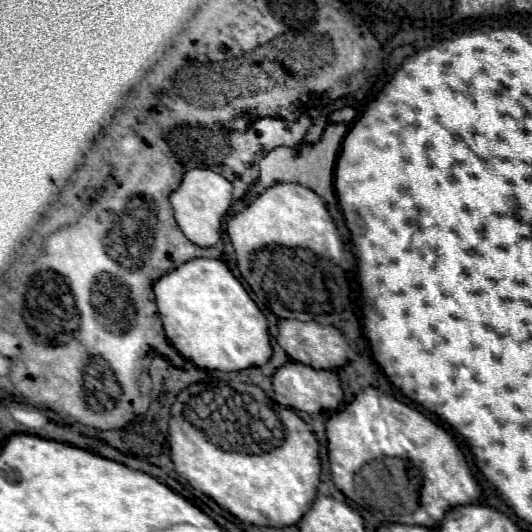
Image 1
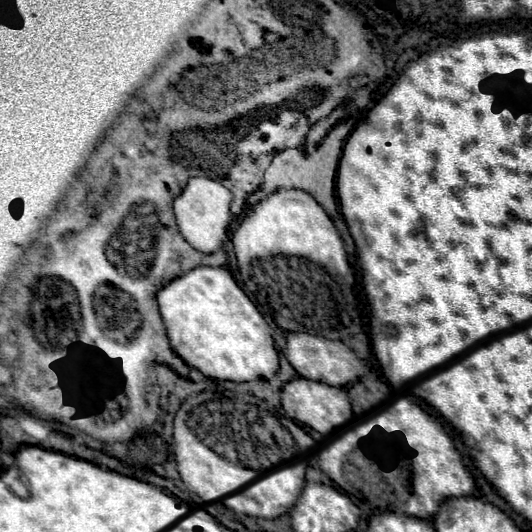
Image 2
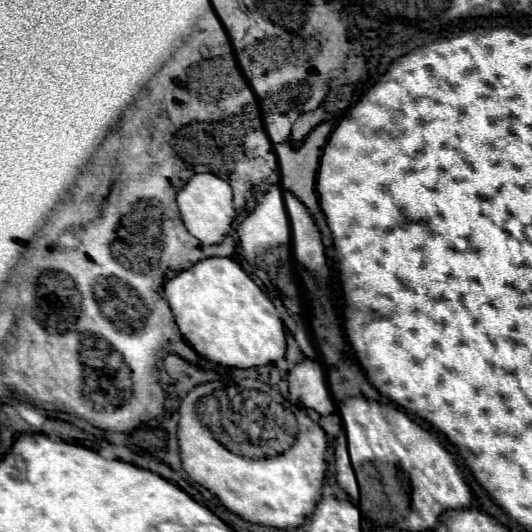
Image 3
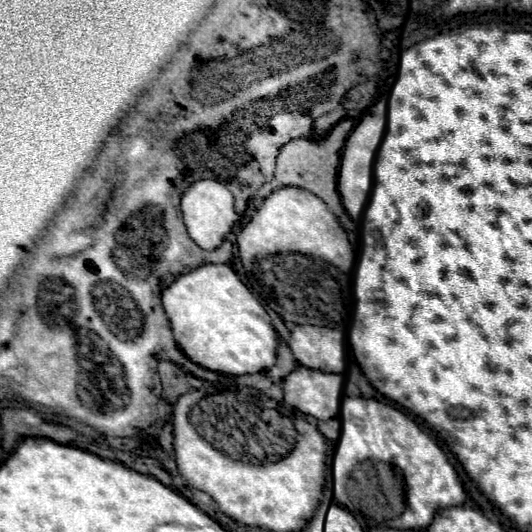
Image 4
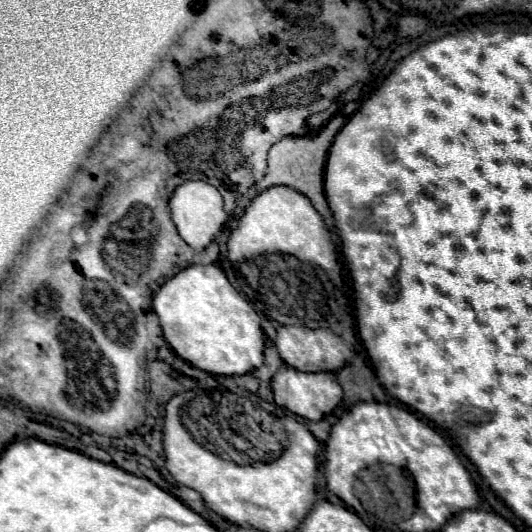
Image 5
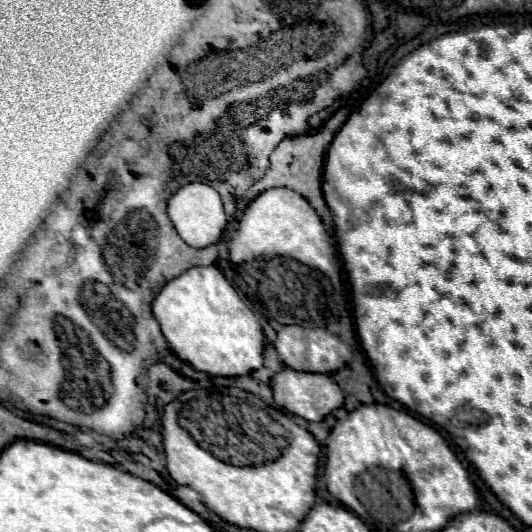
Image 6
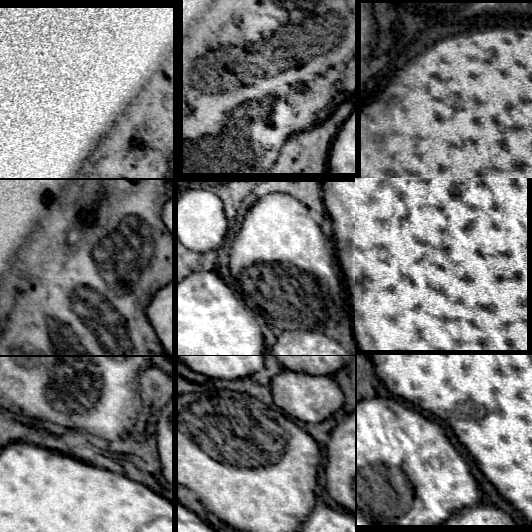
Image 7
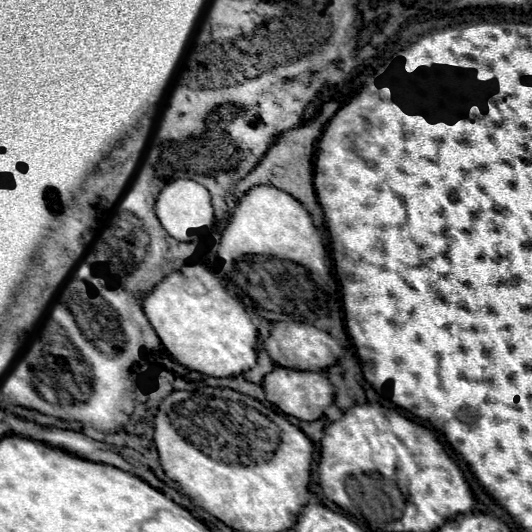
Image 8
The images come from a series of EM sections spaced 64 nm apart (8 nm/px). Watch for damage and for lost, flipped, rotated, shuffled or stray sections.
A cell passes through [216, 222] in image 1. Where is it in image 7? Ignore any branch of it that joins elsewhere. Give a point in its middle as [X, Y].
[197, 218]

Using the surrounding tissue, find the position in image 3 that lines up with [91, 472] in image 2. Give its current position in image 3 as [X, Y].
[91, 457]

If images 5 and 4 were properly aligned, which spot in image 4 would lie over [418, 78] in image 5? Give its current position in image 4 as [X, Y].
[408, 77]

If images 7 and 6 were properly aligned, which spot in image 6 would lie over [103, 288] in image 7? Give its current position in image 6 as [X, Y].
[108, 286]

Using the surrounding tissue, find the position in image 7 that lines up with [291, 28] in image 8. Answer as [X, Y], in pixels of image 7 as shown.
[309, 30]

